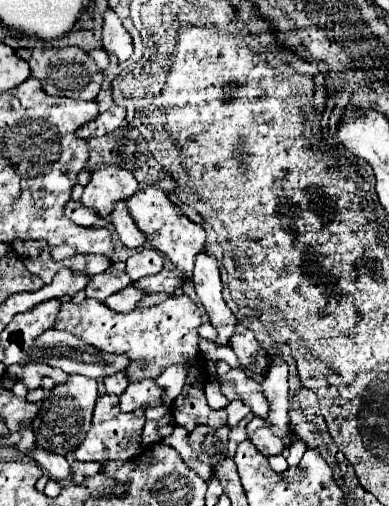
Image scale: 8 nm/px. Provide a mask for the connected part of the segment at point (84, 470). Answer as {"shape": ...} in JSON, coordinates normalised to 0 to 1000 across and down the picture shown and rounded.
{"shape":[[[172,897],[172,909],[183,913],[183,933],[188,933],[188,953],[193,957],[213,957],[224,945],[234,945],[234,941],[260,933],[260,917],[203,913],[203,909],[193,909],[188,897]]]}

